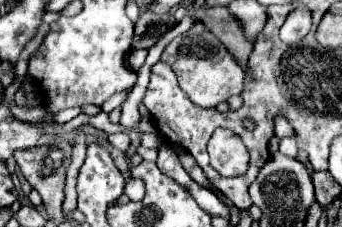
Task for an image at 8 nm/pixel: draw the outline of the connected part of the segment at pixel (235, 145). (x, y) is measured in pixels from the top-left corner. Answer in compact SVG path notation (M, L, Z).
M218 128L208 142L210 166L222 176L240 176L248 170L248 150L234 132Z

